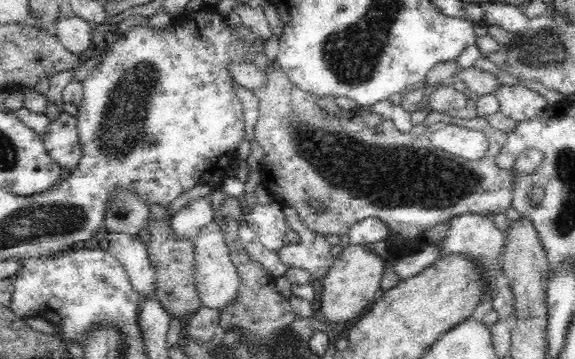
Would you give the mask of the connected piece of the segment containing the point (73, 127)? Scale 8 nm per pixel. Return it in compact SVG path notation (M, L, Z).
M62 112L62 115L46 127L42 142L51 155L68 172L76 170L81 161L82 146L79 143L78 120L74 115Z

